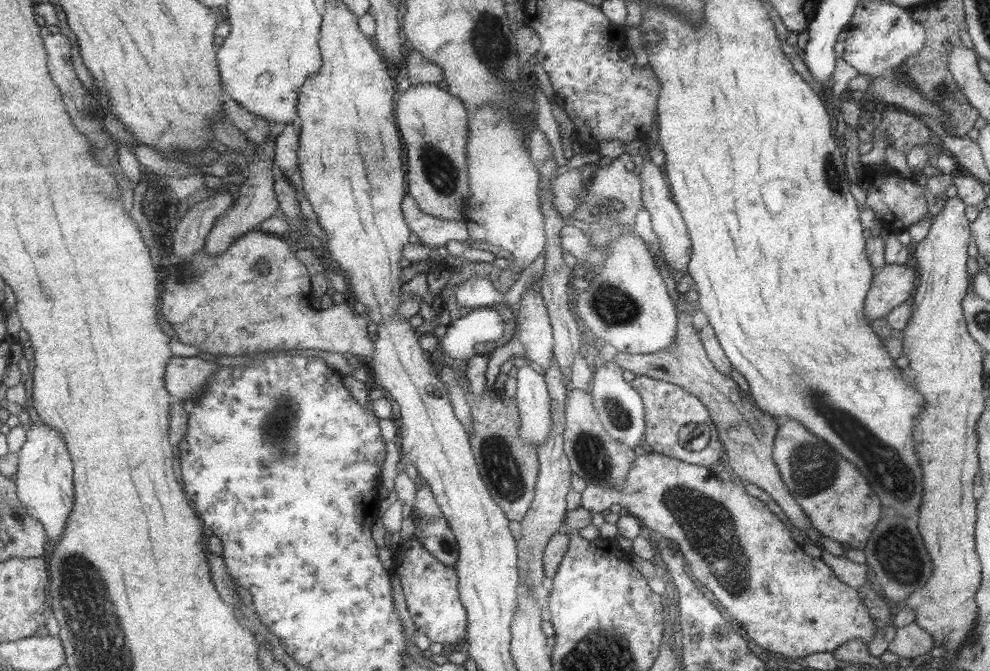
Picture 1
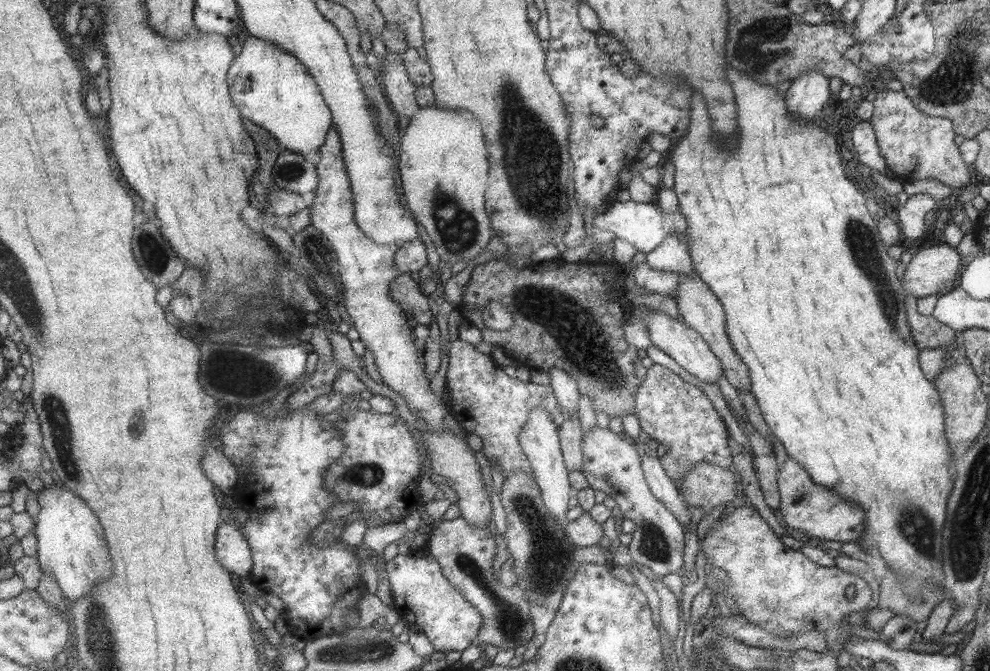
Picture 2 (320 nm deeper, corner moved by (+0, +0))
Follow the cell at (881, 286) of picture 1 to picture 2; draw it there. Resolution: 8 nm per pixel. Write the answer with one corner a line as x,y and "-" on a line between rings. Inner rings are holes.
945,243
921,249
903,271
906,294
916,299
941,294
945,286
953,284
961,267
960,253

